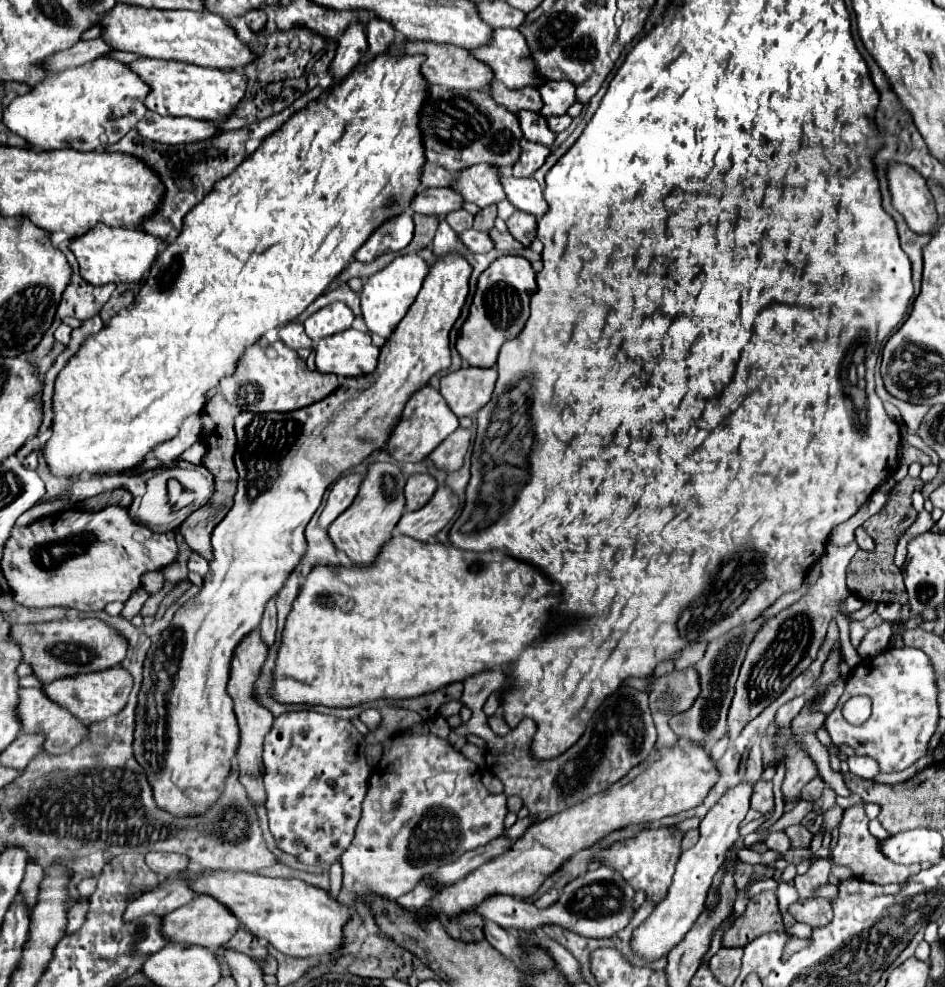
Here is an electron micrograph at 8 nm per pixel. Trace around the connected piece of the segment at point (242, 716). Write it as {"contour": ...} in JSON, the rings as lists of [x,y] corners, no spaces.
{"contour":[[[253,631],[251,635],[247,635],[247,639],[243,639],[243,643],[239,643],[239,647],[235,649],[235,659],[231,663],[231,679],[227,685],[227,691],[231,695],[231,699],[235,701],[235,715],[237,715],[237,723],[239,723],[239,731],[241,731],[241,739],[239,739],[239,749],[237,749],[237,769],[239,769],[239,779],[245,785],[247,793],[251,795],[251,801],[263,803],[265,801],[265,787],[263,787],[263,739],[271,729],[273,723],[273,715],[269,709],[265,709],[257,699],[255,699],[255,681],[259,679],[261,667],[267,659],[267,647],[263,647],[263,641],[259,639],[259,631]]]}

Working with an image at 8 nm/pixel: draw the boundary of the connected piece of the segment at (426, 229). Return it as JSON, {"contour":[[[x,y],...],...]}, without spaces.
{"contour":[[[415,213],[413,221],[415,221],[415,235],[413,235],[413,241],[405,249],[407,253],[415,253],[415,251],[427,247],[433,241],[433,237],[431,237],[431,217]]]}

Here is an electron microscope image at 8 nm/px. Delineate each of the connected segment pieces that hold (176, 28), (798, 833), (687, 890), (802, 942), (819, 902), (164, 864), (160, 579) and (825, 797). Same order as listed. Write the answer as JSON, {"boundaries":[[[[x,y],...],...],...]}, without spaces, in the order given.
{"boundaries":[[[[115,5],[101,19],[103,39],[119,51],[133,51],[153,59],[173,59],[215,69],[239,69],[257,59],[257,55],[237,37],[237,31],[219,15],[199,15],[195,11],[147,11],[143,7]]],[[[791,825],[785,829],[791,840],[791,850],[808,848],[813,839],[813,834],[803,825]]],[[[739,783],[737,787],[729,789],[713,807],[711,811],[703,817],[699,831],[701,839],[697,841],[695,847],[685,851],[677,863],[677,871],[673,875],[673,883],[669,887],[667,899],[659,903],[653,913],[633,931],[631,935],[631,949],[645,961],[657,961],[669,951],[681,943],[681,939],[689,933],[697,917],[703,913],[705,907],[705,897],[709,891],[709,885],[713,881],[713,875],[719,871],[719,867],[725,861],[727,851],[733,847],[733,843],[739,837],[739,823],[745,819],[749,811],[749,801],[753,795],[753,783]]],[[[791,935],[791,939],[789,939],[785,946],[783,958],[788,959],[792,954],[797,953],[801,947],[807,947],[807,945],[811,945],[810,939],[801,939]]],[[[825,898],[797,901],[789,906],[788,911],[797,922],[806,923],[813,928],[828,924],[833,917],[831,902]]],[[[147,853],[145,861],[149,869],[153,869],[161,879],[167,879],[167,875],[173,875],[175,871],[183,871],[183,867],[189,865],[189,857],[181,853]]],[[[151,571],[141,577],[143,588],[150,594],[160,591],[164,586],[165,578],[162,571]]],[[[825,789],[823,791],[823,795],[813,803],[813,811],[819,811],[819,813],[823,813],[823,811],[827,811],[829,807],[833,807],[835,805],[835,799],[837,799],[837,793],[833,791],[833,789]]]]}

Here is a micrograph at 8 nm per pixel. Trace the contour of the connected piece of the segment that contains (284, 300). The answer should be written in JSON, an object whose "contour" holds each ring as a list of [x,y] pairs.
{"contour":[[[389,53],[375,55],[373,59],[355,65],[355,69],[347,75],[347,79],[335,83],[329,91],[325,101],[311,101],[305,109],[291,115],[287,123],[279,127],[279,131],[271,133],[259,149],[247,157],[231,175],[219,179],[209,195],[193,207],[191,213],[183,219],[183,229],[179,237],[169,243],[159,259],[153,263],[149,271],[149,281],[141,287],[135,297],[135,303],[123,309],[119,315],[111,319],[111,325],[101,329],[97,335],[89,337],[79,353],[67,363],[67,367],[59,373],[55,381],[55,397],[53,397],[53,435],[45,447],[45,461],[49,463],[51,471],[57,477],[79,477],[81,473],[91,475],[109,475],[109,473],[123,473],[135,469],[143,463],[143,457],[159,443],[173,439],[179,433],[179,427],[185,417],[199,413],[203,409],[203,395],[211,387],[219,383],[221,377],[231,375],[235,371],[237,359],[243,355],[245,347],[253,345],[265,331],[281,327],[293,319],[297,319],[319,295],[323,295],[329,285],[341,275],[343,269],[349,267],[355,253],[367,243],[367,239],[389,219],[409,213],[411,201],[421,187],[421,173],[423,165],[427,163],[423,151],[423,137],[419,129],[419,115],[427,101],[427,81],[421,75],[423,55],[403,55],[395,57]]]}

